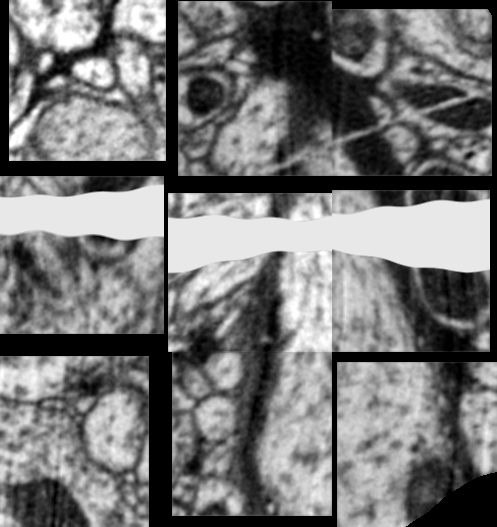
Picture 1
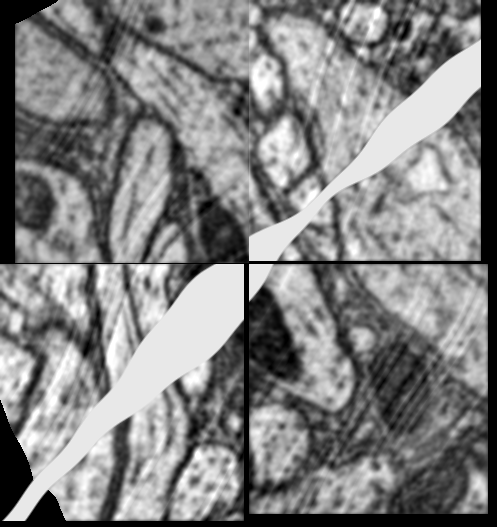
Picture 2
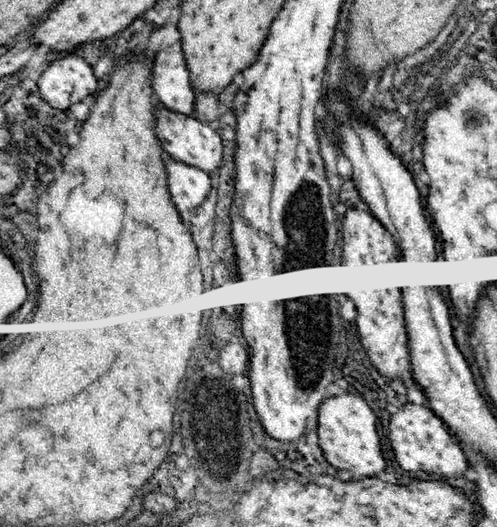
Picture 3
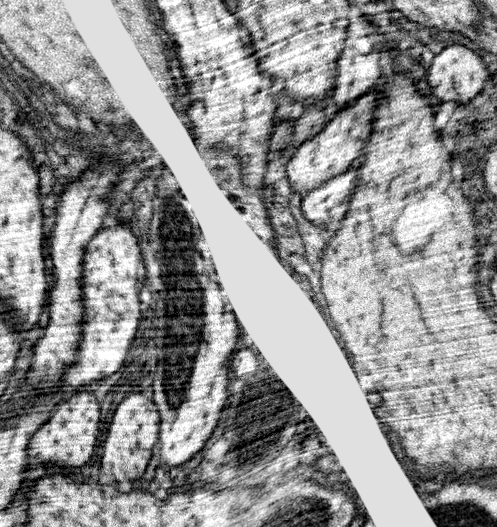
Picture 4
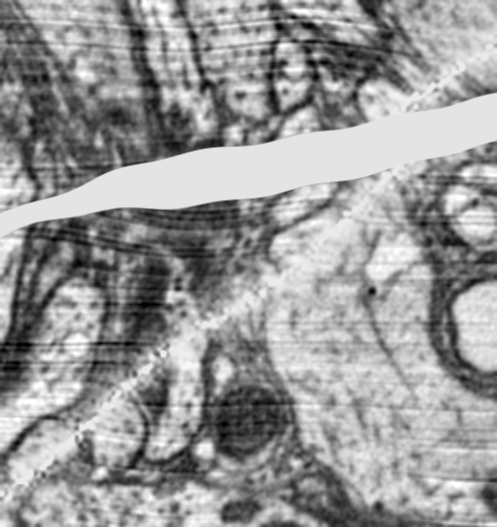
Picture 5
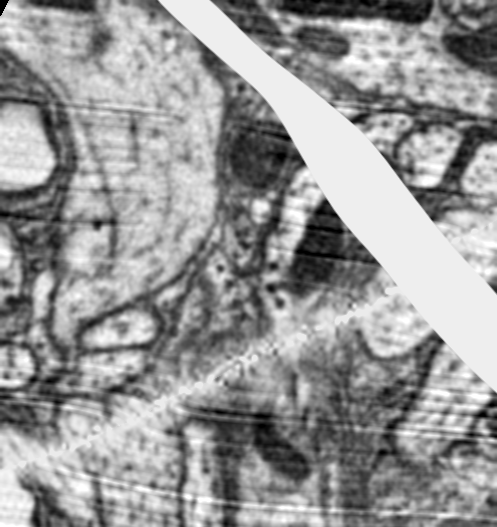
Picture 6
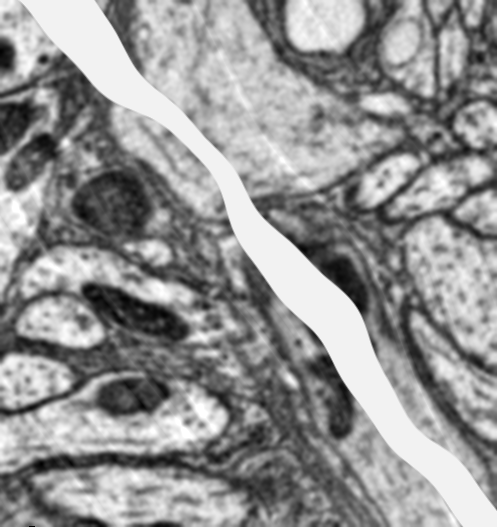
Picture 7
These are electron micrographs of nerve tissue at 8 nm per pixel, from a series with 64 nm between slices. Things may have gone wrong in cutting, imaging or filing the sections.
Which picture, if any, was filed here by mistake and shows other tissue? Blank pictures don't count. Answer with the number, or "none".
1

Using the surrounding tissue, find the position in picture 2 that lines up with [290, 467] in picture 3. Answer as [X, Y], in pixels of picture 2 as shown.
[347, 440]

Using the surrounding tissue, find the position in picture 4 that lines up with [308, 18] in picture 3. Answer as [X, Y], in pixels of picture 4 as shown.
[208, 46]

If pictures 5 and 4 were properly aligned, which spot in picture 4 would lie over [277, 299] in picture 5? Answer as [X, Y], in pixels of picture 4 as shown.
[330, 270]

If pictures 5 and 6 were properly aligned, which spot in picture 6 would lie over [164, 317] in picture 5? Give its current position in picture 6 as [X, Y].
[283, 293]

